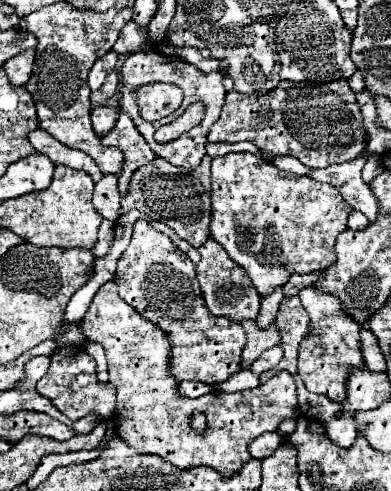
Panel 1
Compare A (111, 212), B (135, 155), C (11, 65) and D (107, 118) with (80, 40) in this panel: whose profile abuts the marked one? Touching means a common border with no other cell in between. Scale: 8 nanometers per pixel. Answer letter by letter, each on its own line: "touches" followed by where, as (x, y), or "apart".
A: touches (110, 173)
B: touches (117, 149)
C: touches (32, 67)
D: touches (91, 124)

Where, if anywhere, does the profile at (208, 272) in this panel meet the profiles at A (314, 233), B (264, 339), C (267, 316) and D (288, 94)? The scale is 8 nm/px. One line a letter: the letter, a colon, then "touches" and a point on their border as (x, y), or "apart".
A: touches (238, 264)
B: touches (248, 319)
C: touches (260, 308)
D: apart

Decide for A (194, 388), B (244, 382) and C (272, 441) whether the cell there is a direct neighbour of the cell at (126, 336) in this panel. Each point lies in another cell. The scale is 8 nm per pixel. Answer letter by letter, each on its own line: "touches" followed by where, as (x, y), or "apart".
A: touches (189, 396)
B: touches (235, 391)
C: touches (254, 439)

